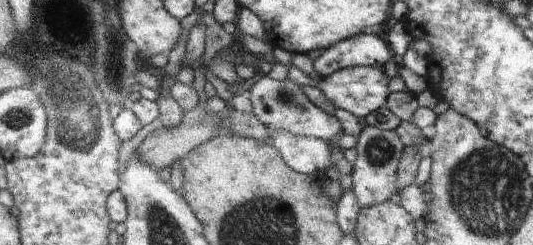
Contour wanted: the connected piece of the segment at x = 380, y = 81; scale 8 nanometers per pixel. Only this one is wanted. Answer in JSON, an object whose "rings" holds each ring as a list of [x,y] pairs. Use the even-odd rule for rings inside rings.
{"rings":[[[356,66],[322,78],[318,87],[335,106],[349,111],[358,118],[365,118],[372,112],[386,107],[391,95],[388,85],[390,85],[390,77],[384,73],[383,68]]]}

